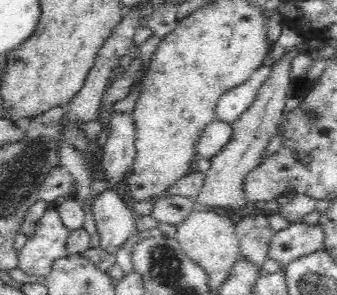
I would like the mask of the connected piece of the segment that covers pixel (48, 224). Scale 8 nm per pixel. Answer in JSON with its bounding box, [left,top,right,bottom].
[17,206,70,278]

